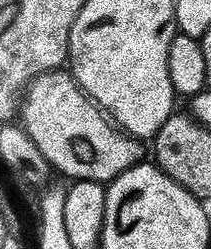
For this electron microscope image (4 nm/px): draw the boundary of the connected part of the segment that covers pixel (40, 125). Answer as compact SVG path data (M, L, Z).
M70 70L38 75L23 92L17 115L22 128L44 154L45 161L56 172L68 175L68 180L88 179L106 185L144 158L144 144L116 126L99 104L80 88Z

